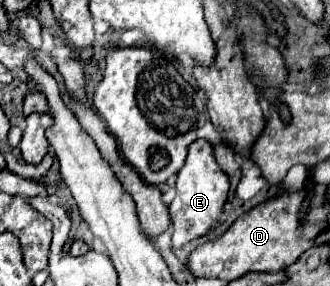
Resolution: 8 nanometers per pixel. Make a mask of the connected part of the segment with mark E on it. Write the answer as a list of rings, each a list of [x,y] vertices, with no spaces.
[[[205,138],[195,140],[189,146],[185,166],[177,174],[177,196],[173,198],[169,206],[173,214],[173,224],[175,224],[173,236],[171,236],[173,248],[181,248],[189,240],[207,234],[215,226],[223,210],[223,204],[227,202],[227,192],[229,192],[229,178],[219,168],[219,164],[213,160],[213,144]]]

